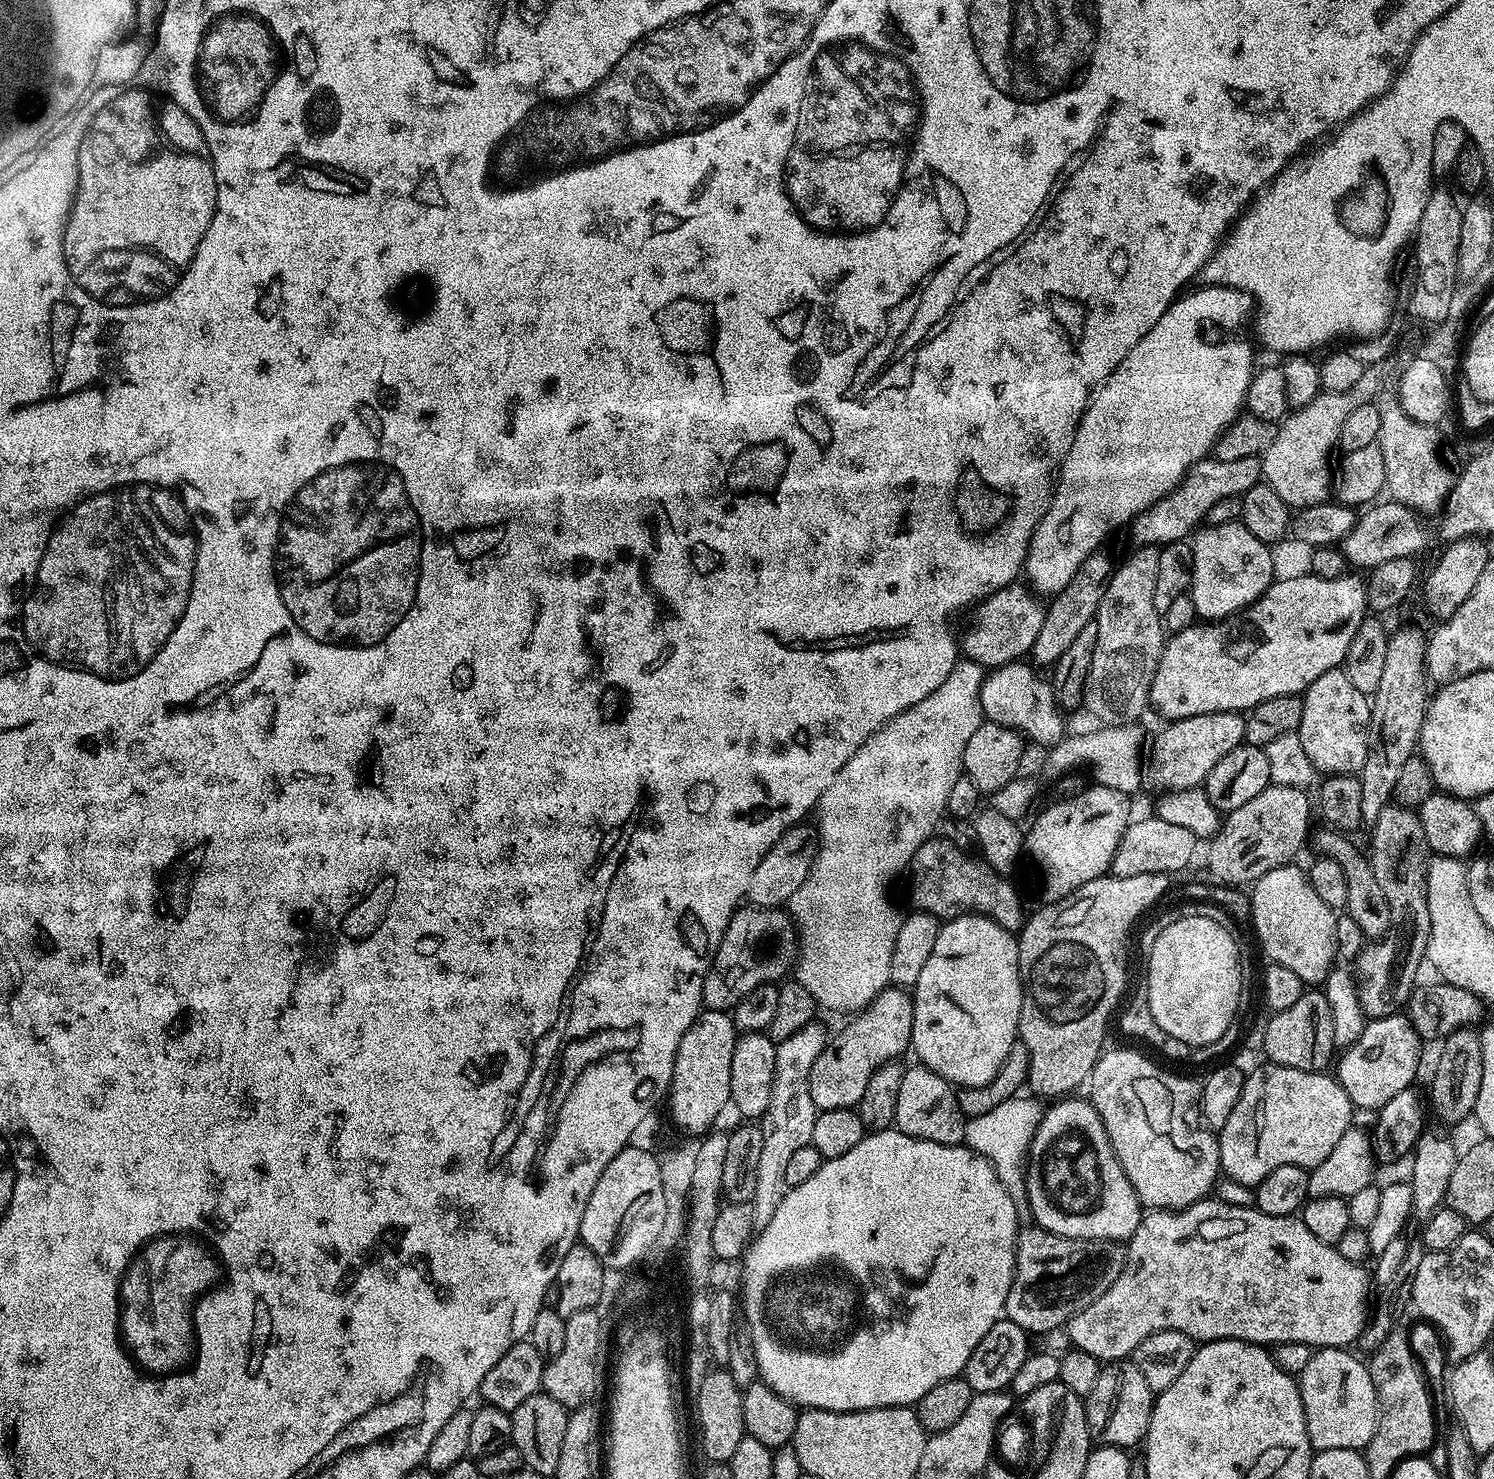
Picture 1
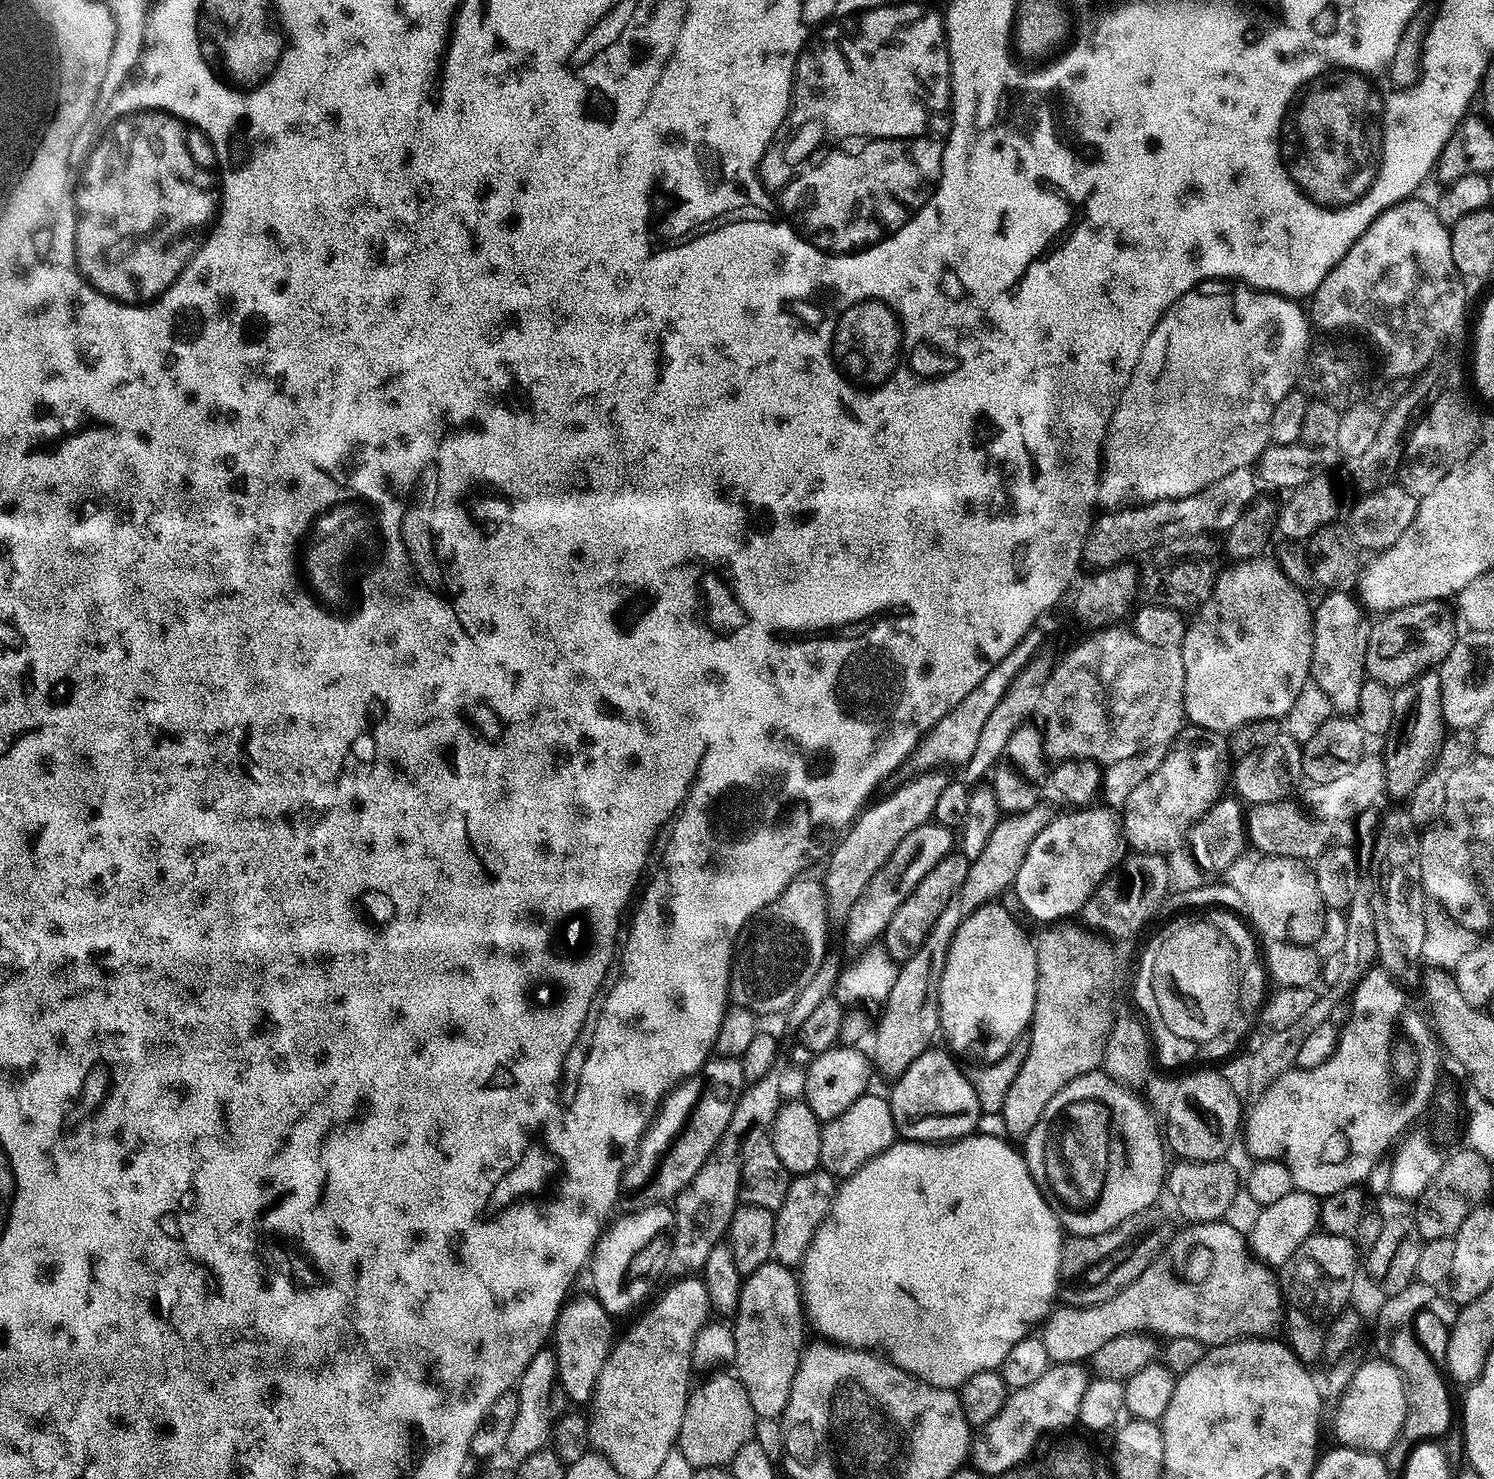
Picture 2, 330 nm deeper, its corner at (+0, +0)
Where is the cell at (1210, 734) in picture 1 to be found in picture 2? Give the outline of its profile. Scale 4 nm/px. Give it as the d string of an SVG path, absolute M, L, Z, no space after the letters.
M1196 735L1200 736L1177 739L1167 749L1158 770L1126 798L1122 827L1127 847L1133 853L1164 856L1174 851L1187 841L1192 825L1204 817L1209 806L1221 799L1224 780L1226 784L1226 772L1220 769L1226 757L1225 745L1221 741L1219 744L1215 735Z

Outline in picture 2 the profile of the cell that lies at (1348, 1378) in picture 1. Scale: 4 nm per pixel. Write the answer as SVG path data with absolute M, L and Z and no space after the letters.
M1373 1358L1357 1367L1350 1386L1334 1410L1336 1436L1346 1448L1357 1448L1363 1452L1387 1453L1388 1447L1400 1436L1406 1418L1406 1390L1402 1374L1388 1360Z

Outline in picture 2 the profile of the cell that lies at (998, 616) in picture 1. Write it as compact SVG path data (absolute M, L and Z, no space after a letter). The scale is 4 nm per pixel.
M1239 468L1230 474L1226 474L1226 478L1218 478L1218 482L1214 482L1210 486L1206 486L1198 494L1190 494L1186 498L1174 498L1173 500L1156 500L1152 504L1137 504L1135 506L1124 506L1119 510L1105 511L1108 512L1105 514L1105 516L1103 516L1103 514L1097 515L1092 521L1092 530L1088 533L1088 543L1084 545L1084 560L1087 561L1087 563L1092 563L1092 566L1107 566L1110 564L1116 564L1121 561L1125 561L1127 558L1136 558L1134 556L1138 555L1139 552L1147 552L1147 554L1151 553L1161 544L1166 544L1174 539L1190 538L1192 535L1217 534L1216 532L1220 532L1219 534L1227 533L1228 529L1234 526L1234 522L1238 522L1238 520L1244 516L1244 513L1252 508L1254 501L1257 499L1257 497L1255 497L1256 484L1258 485L1258 476L1252 468Z

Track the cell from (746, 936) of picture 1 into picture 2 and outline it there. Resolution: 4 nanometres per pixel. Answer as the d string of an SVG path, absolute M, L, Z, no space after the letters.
M797 878L782 894L760 911L744 929L732 958L732 972L728 976L728 994L737 1008L745 1008L757 1014L763 1012L783 1013L801 993L810 978L818 973L823 958L830 951L828 945L827 893L819 879Z

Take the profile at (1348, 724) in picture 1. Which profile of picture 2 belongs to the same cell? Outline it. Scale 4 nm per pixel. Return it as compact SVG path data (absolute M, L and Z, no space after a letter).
M1351 591L1323 593L1320 609L1312 618L1312 670L1311 679L1326 690L1337 713L1355 713L1358 694L1366 679L1366 646L1370 642L1373 621L1363 603Z

